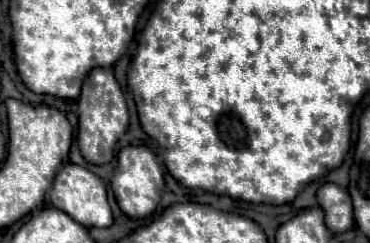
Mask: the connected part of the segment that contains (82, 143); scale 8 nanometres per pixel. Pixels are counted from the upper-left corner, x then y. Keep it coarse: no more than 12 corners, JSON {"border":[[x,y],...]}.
{"border":[[92,69],[78,99],[78,147],[110,163],[128,129],[112,71]]}

